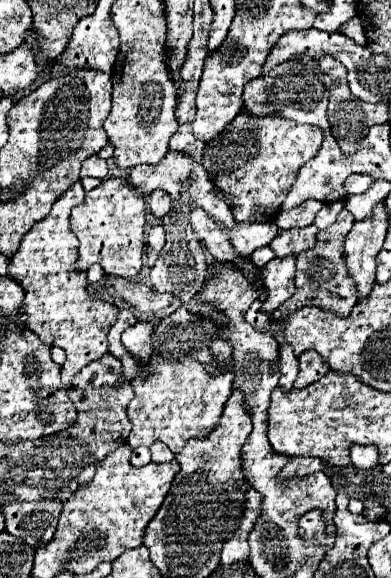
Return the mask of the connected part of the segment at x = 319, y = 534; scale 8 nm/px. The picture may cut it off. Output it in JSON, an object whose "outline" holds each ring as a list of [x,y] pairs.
{"outline":[[[308,511],[308,513],[300,515],[298,527],[300,527],[300,539],[304,539],[304,541],[324,543],[324,539],[328,537],[324,515],[320,515],[320,511]]]}

